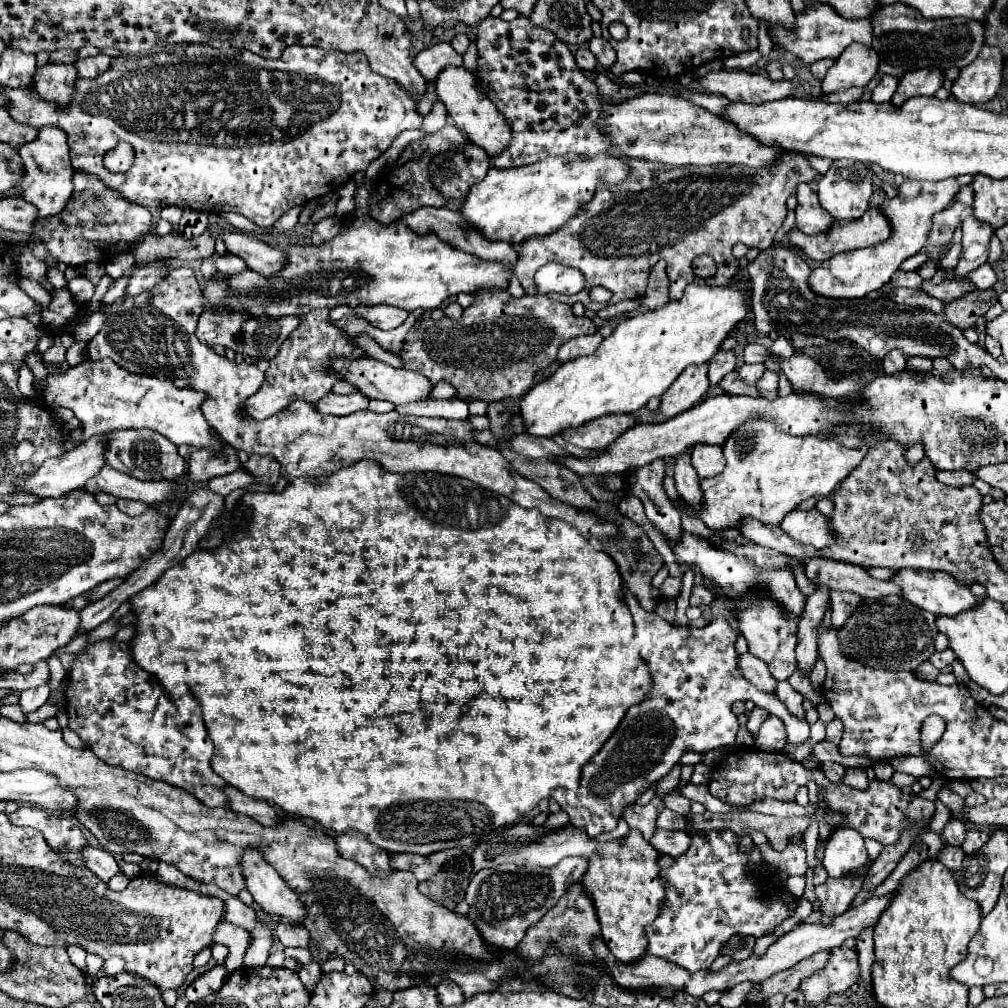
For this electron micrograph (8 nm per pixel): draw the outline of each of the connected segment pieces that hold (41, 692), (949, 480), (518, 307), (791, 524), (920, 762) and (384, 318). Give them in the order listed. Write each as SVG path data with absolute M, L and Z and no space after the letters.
M49 684L39 686L39 688L33 688L33 690L27 690L27 692L21 692L19 704L21 704L23 714L29 714L29 712L37 710L39 706L43 706L49 700L49 692L51 692Z
M941 470L937 472L937 480L947 486L961 486L961 484L973 484L975 474L969 474L967 470Z
M489 290L489 292L477 292L475 302L465 308L461 320L451 320L451 318L423 318L415 322L415 326L409 330L405 338L405 350L401 354L405 368L415 370L425 374L433 384L439 380L451 382L457 388L459 398L465 402L471 400L507 400L507 398L519 398L527 394L533 386L535 374L553 364L557 358L557 348L565 344L567 340L581 336L581 334L593 334L597 332L593 320L587 316L575 316L571 312L571 306L553 302L545 294L535 294L535 296L509 296L507 290Z
M817 508L789 512L783 518L781 528L793 540L811 544L817 550L823 550L823 546L829 546L829 542L833 542L833 530L829 530L829 518L823 516Z
M905 756L905 758L893 758L893 762L889 762L893 766L893 770L897 772L907 772L911 776L929 776L931 774L931 764L923 758L923 756Z
M339 306L335 310L331 310L331 318L339 320L345 316L361 316L365 318L371 326L377 326L381 330L393 330L397 326L401 326L409 312L401 310L401 308L393 308L393 306L371 306L371 308L349 308L349 306Z

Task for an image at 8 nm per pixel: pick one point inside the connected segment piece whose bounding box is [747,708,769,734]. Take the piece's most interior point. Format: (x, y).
(757, 717)

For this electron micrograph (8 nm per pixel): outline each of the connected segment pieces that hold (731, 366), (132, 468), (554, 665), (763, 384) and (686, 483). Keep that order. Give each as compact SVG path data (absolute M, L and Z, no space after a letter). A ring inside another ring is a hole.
M719 350L711 362L709 362L709 382L711 386L717 386L717 382L731 370L735 370L735 352L733 350Z
M151 430L109 432L105 460L111 468L131 474L139 480L177 480L185 472L185 460L181 460L177 446L173 446L173 442L169 442L165 436Z
M361 460L349 468L341 468L339 472L331 476L321 476L313 480L303 480L297 478L287 484L287 488L279 494L275 492L247 492L243 496L243 508L249 506L253 508L253 514L249 518L249 526L245 532L235 534L223 542L221 548L217 550L197 550L189 558L185 558L181 564L165 570L165 574L139 592L137 596L131 598L131 606L137 612L137 636L133 640L133 660L145 668L147 672L155 674L159 682L165 686L165 692L172 700L177 700L180 696L189 691L199 700L201 710L203 710L203 720L209 730L209 736L215 744L215 754L211 760L213 770L217 770L219 776L223 776L231 786L237 786L243 790L247 796L259 798L259 800L273 800L279 808L283 808L287 814L293 816L303 816L303 818L313 818L315 822L321 822L327 828L333 828L337 832L345 830L359 830L361 834L369 836L369 840L375 846L381 846L383 850L389 850L391 854L395 852L409 852L409 854L433 854L437 850L449 850L449 848L473 848L481 838L485 836L485 830L489 830L489 820L505 820L505 826L521 822L525 816L531 814L539 806L543 798L551 798L553 790L557 788L567 788L567 790L577 790L581 782L581 770L589 762L593 754L609 740L609 734L617 730L621 724L621 718L625 716L625 710L629 706L637 706L637 702L643 702L653 686L653 678L647 670L647 662L633 650L629 650L629 640L633 638L633 618L629 614L629 608L625 602L621 602L621 590L623 582L617 570L617 564L613 558L591 546L591 542L585 542L573 526L567 522L561 522L557 518L545 518L537 508L519 508L513 500L507 496L495 494L491 490L485 490L483 486L477 486L465 478L459 476L447 476L447 474L437 474L437 472L407 472L407 474L393 474L385 470L379 462L369 462ZM457 802L477 802L485 808L459 808Z
M767 370L757 388L759 388L759 394L763 398L777 398L779 396L777 394L779 392L779 378L777 378L777 374L771 372L771 370Z
M689 452L677 456L675 462L675 474L673 474L675 486L683 502L689 506L689 510L701 510L701 488L699 488L699 476L691 466Z

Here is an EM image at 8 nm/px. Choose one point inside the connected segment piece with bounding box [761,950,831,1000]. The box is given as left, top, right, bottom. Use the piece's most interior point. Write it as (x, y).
(787, 981)

